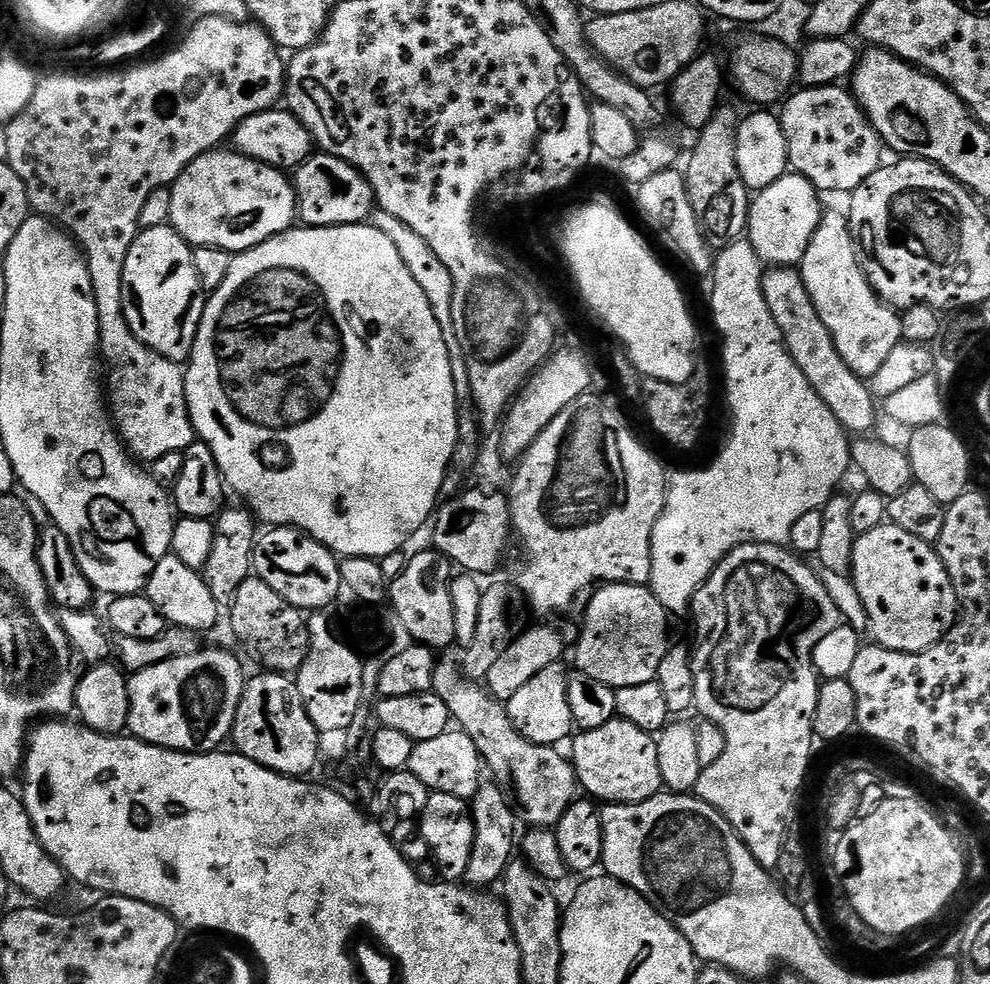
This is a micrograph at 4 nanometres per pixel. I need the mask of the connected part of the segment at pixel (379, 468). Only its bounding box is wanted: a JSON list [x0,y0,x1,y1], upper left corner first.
[184,222,462,558]

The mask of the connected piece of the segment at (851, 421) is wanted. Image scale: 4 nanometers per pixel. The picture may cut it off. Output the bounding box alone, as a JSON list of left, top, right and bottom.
[764,266,878,433]

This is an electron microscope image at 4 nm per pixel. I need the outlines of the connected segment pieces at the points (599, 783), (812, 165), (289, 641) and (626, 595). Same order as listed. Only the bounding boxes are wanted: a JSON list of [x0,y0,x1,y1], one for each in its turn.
[[570,718,662,804],[778,87,886,194],[230,574,310,674],[570,584,670,690]]

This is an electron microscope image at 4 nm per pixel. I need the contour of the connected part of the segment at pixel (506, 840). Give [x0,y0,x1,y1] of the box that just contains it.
[463,785,518,890]

